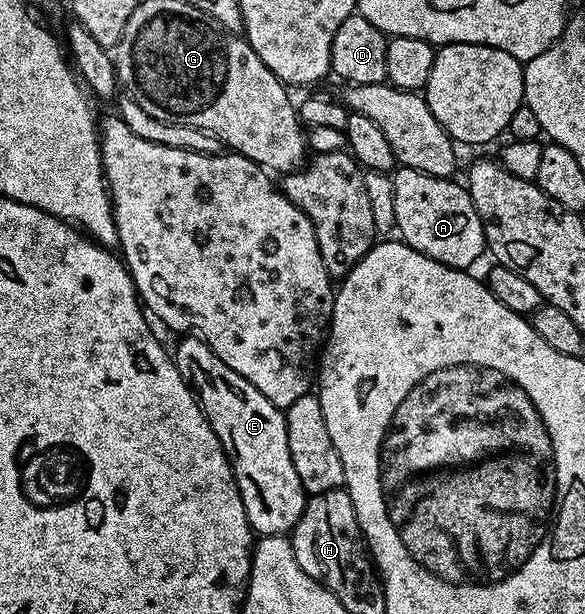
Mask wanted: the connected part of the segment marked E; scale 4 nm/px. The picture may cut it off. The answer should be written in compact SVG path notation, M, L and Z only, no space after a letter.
M185 334L180 337L175 351L179 374L193 389L211 430L219 438L223 450L227 454L229 464L233 468L233 477L239 486L239 494L243 498L243 510L247 510L247 522L258 537L284 536L292 533L293 527L305 509L307 494L299 482L299 474L295 474L295 462L291 462L291 446L287 446L287 422L282 409L276 408L243 374L235 374L223 358L219 358L207 346L207 342L199 336Z

